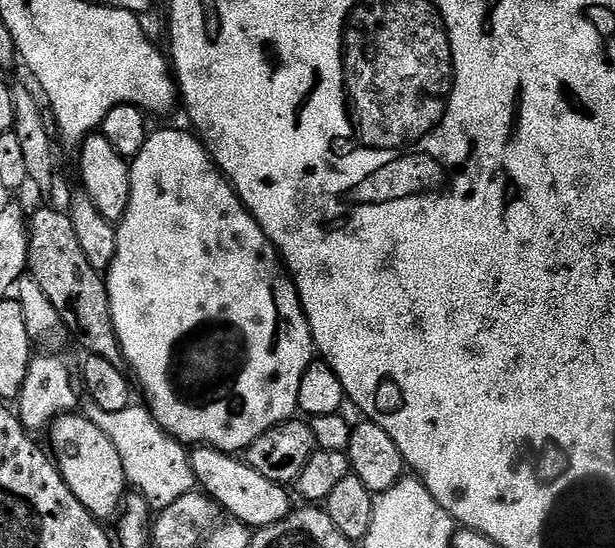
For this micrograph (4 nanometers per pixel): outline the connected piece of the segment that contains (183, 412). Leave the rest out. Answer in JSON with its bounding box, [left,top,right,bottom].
[104,128,316,453]

